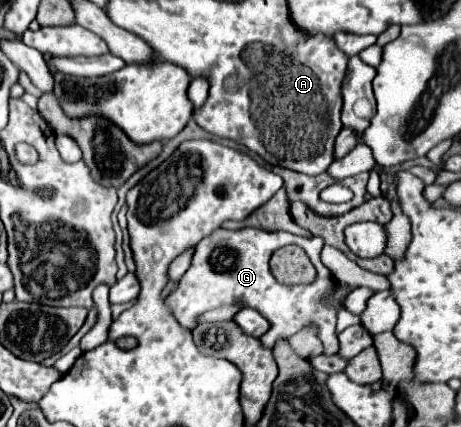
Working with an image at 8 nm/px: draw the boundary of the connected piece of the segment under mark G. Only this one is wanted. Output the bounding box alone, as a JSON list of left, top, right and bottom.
[166,228,352,356]

